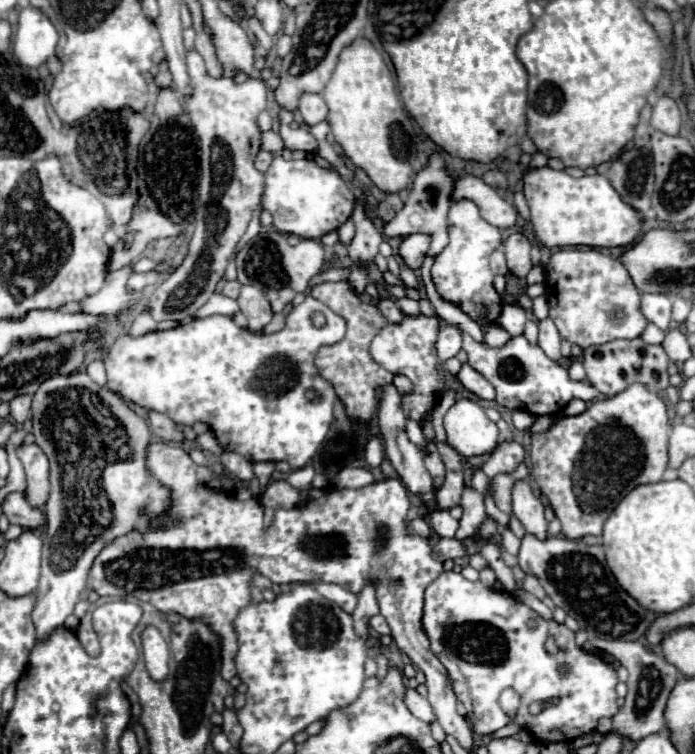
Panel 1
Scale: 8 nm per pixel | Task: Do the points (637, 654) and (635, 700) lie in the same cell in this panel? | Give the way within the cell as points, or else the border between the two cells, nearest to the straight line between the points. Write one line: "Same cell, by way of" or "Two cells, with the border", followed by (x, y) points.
Same cell, by way of (633, 679)

